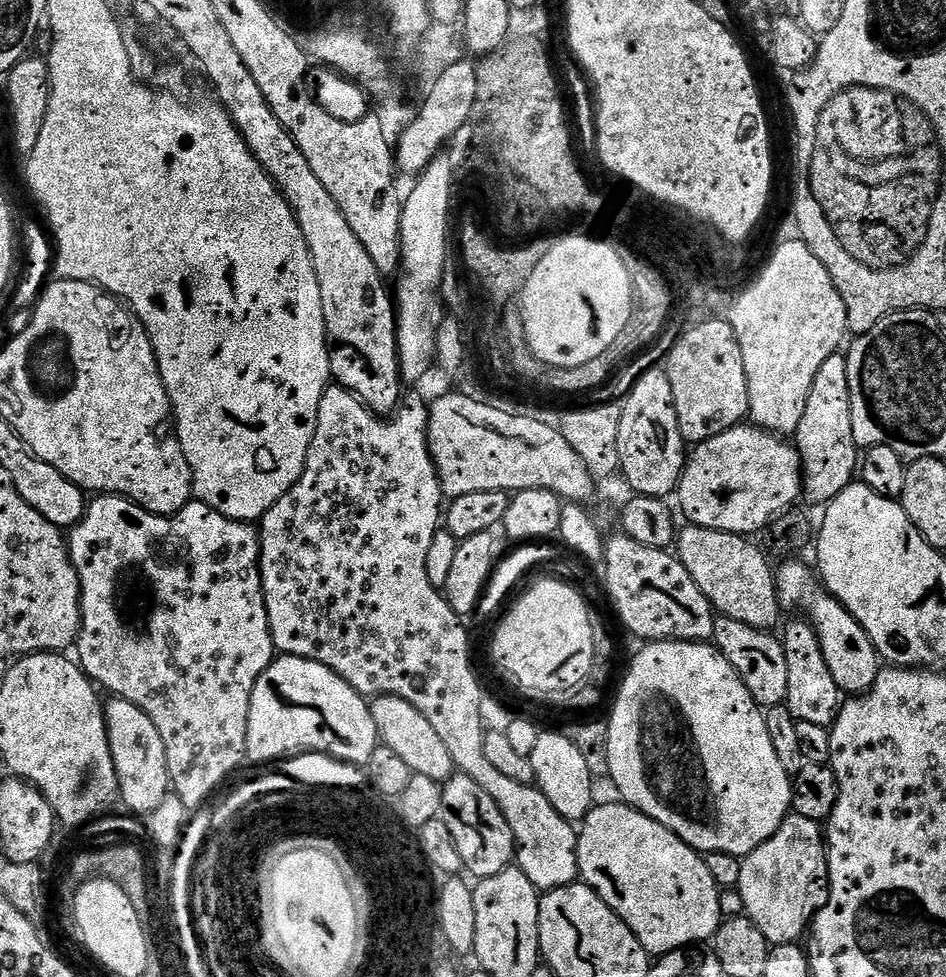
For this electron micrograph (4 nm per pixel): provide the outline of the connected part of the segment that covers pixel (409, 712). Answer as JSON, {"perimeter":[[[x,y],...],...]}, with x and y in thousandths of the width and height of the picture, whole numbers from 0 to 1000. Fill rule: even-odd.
{"perimeter":[[[399,712],[392,718],[391,724],[401,760],[416,768],[425,780],[429,780],[436,792],[450,792],[450,796],[466,800],[479,793],[476,768],[471,768],[467,755],[463,755],[463,747],[459,747],[459,743],[450,739],[449,733],[433,723],[433,719],[420,712]]]}

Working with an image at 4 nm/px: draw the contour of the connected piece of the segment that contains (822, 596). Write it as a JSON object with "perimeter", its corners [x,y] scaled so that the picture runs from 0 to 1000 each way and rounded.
{"perimeter":[[[841,575],[826,576],[829,578],[822,581],[822,589],[819,591],[826,619],[830,623],[847,622],[851,626],[847,627],[863,647],[869,661],[869,673],[873,673],[873,682],[877,682],[877,690],[882,690],[882,698],[888,703],[889,709],[916,708],[926,697],[932,677],[927,671],[926,663],[920,657],[915,645],[911,645],[909,638],[879,611],[878,606],[869,601],[857,580],[854,582],[850,577],[837,576]]]}

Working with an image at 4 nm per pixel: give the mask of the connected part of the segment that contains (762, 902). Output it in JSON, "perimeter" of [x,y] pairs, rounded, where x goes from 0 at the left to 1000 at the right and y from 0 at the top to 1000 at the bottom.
{"perimeter":[[[835,833],[813,860],[783,879],[782,885],[784,895],[778,909],[784,915],[786,938],[795,942],[813,967],[842,965],[875,922],[875,874],[868,844]]]}

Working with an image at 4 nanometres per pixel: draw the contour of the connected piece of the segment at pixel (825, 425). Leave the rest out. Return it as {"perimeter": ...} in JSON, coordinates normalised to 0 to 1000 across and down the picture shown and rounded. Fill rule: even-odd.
{"perimeter":[[[891,359],[884,360],[873,371],[869,371],[865,383],[860,386],[860,395],[856,395],[856,407],[852,407],[852,420],[848,423],[848,432],[839,443],[839,458],[846,464],[848,476],[848,508],[852,513],[866,518],[874,518],[895,495],[902,494],[907,483],[907,456],[903,452],[903,431],[899,429],[899,383],[896,365]]]}

